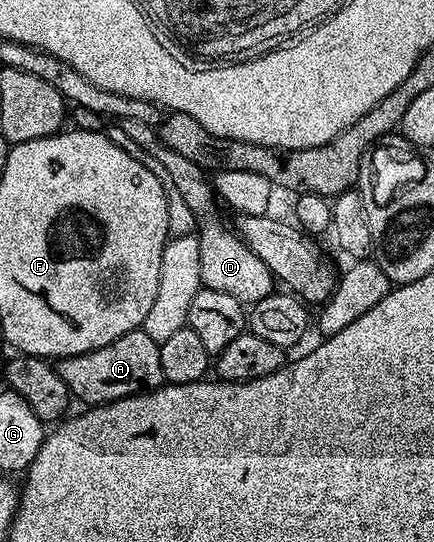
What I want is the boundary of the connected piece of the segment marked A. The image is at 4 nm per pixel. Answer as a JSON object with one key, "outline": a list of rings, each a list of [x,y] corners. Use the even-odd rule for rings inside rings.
{"outline":[[[142,329],[126,333],[126,337],[118,337],[118,341],[110,341],[110,345],[102,345],[102,349],[61,359],[55,364],[55,369],[62,381],[66,381],[69,396],[76,398],[77,395],[84,405],[113,403],[128,395],[151,391],[164,383],[160,344]]]}

